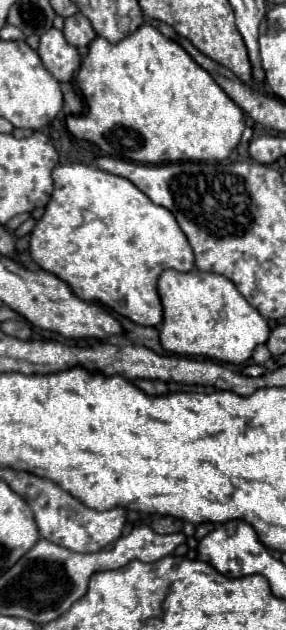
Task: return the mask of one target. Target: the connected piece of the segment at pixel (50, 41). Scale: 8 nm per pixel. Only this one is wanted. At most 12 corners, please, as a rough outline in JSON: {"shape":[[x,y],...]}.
{"shape":[[64,33],[40,37],[44,67],[60,83],[74,79],[80,53]]}

